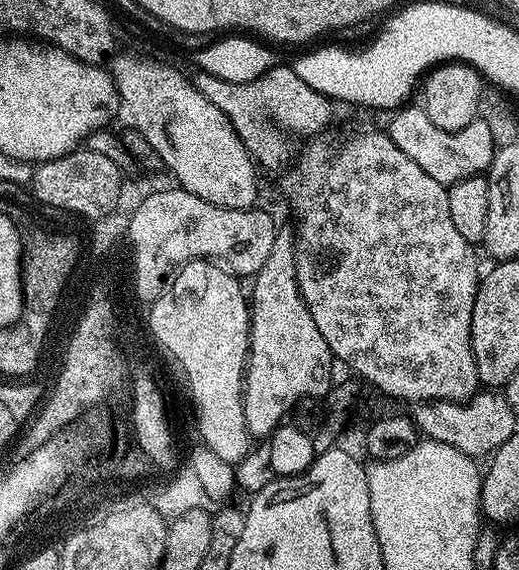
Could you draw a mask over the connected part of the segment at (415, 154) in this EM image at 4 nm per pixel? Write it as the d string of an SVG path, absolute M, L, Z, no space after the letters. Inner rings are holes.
M405 105L396 112L393 124L387 127L387 134L393 138L395 145L423 169L435 181L446 185L458 183L460 179L469 179L473 175L488 172L493 164L493 156L497 154L498 140L493 140L495 128L487 125L480 117L473 119L471 125L467 125L458 131L439 129L439 125L431 125L424 106Z

